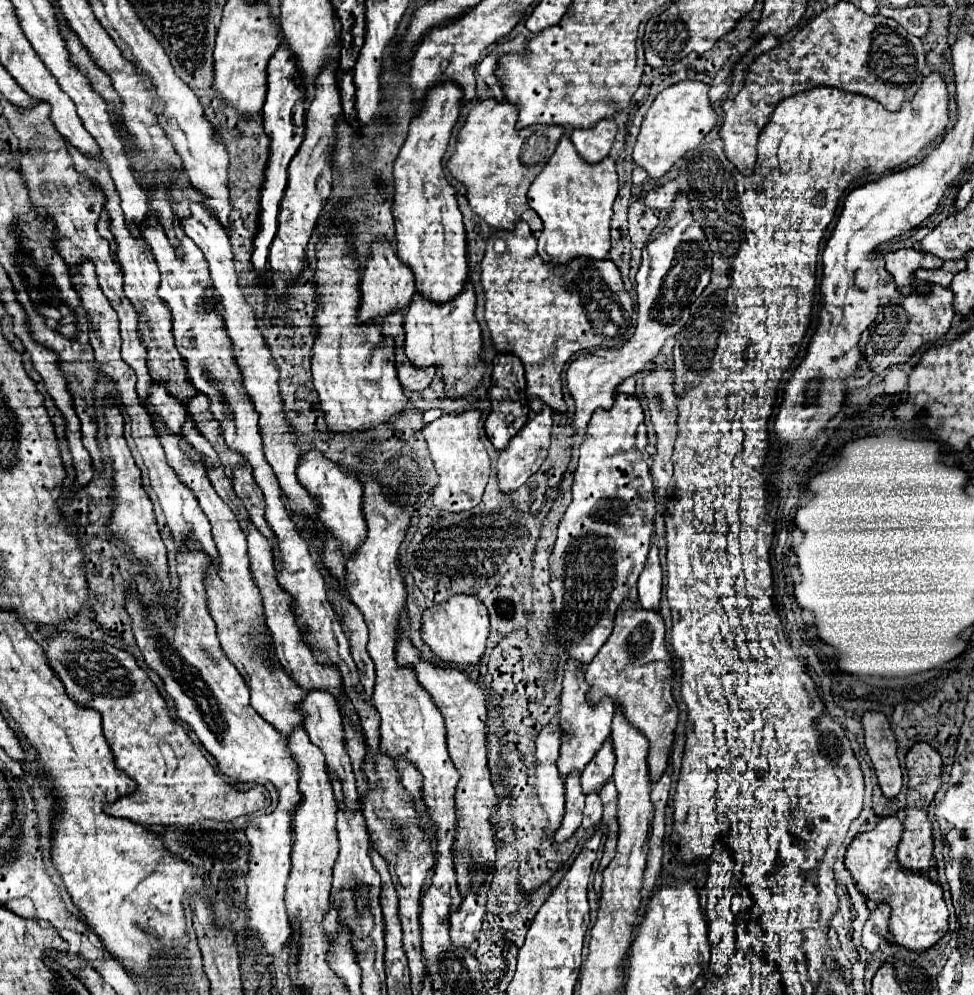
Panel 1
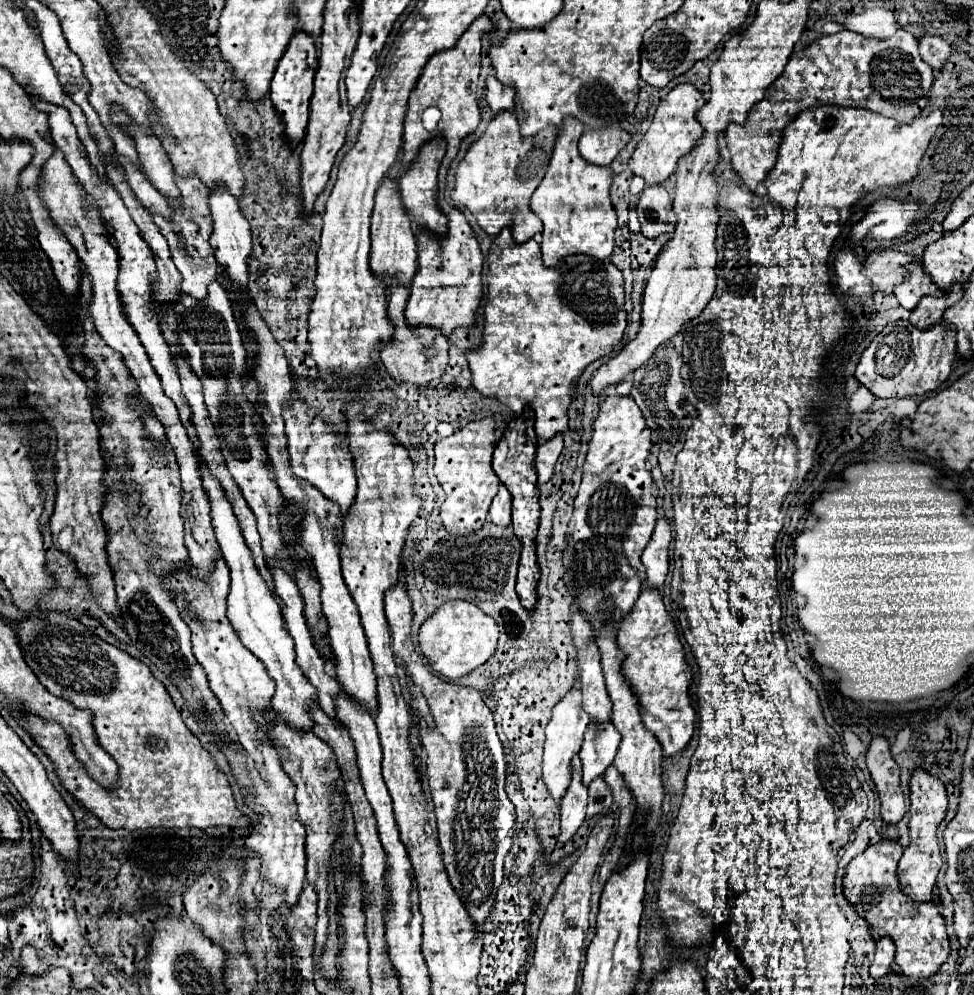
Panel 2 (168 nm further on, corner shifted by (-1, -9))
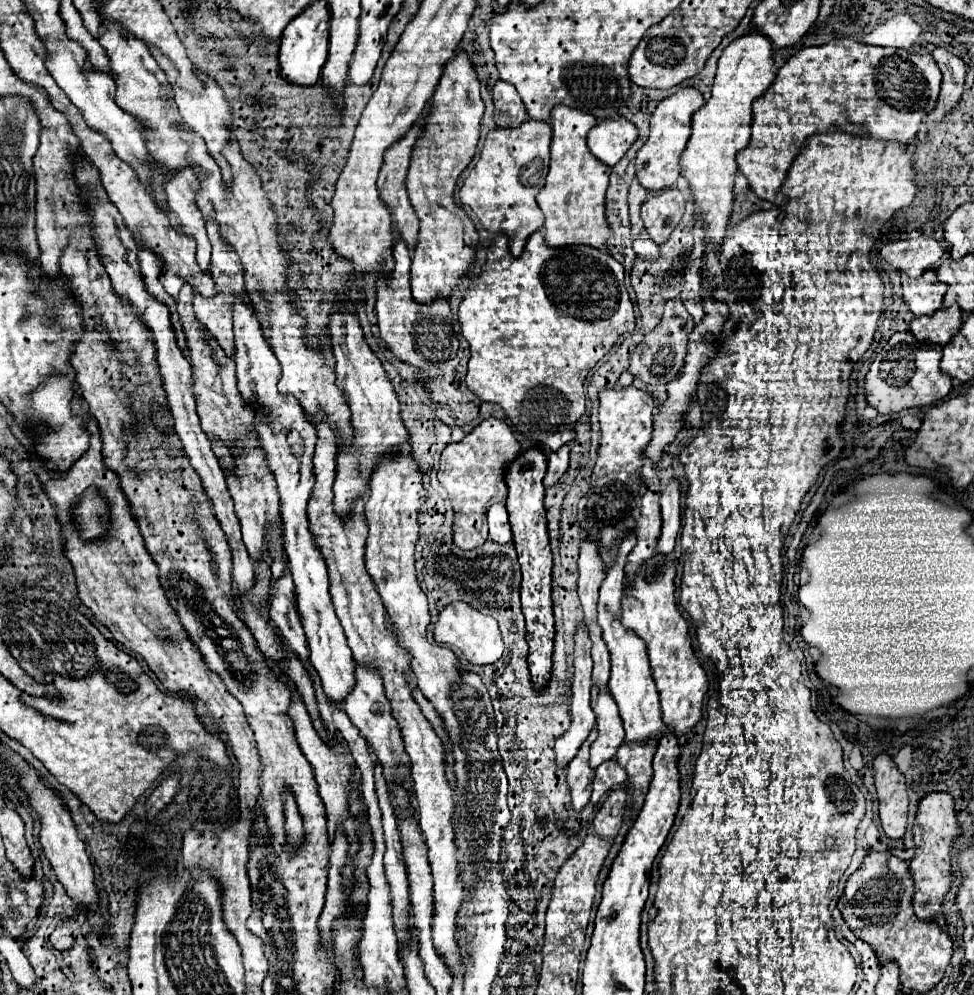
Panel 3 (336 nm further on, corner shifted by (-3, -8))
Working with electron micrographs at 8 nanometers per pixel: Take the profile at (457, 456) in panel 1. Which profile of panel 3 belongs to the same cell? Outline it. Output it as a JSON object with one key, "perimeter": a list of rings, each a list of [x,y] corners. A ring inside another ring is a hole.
{"perimeter":[[[478,424],[460,442],[448,444],[440,458],[438,480],[452,500],[454,544],[460,546],[462,550],[472,550],[486,542],[488,538],[486,510],[490,508],[490,502],[500,502],[506,498],[504,468],[510,460],[514,460],[514,456],[518,456],[518,448],[514,446],[514,440],[510,440],[506,424],[502,424],[502,428],[486,426],[488,424]]]}

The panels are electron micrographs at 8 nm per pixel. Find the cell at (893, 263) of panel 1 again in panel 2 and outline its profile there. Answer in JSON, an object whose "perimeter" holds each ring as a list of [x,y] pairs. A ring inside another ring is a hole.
{"perimeter":[[[910,263],[910,265],[906,265],[906,269],[908,269],[906,281],[902,283],[900,291],[894,291],[896,299],[900,301],[900,305],[904,309],[912,311],[920,303],[920,299],[926,295],[932,295],[932,297],[944,295],[944,291],[930,281],[930,277],[924,273],[920,263]]]}

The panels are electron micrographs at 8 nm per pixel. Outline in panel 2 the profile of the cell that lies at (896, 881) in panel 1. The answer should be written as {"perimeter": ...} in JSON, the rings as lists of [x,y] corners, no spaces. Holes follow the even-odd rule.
{"perimeter":[[[880,841],[878,845],[868,847],[864,853],[860,853],[858,857],[854,857],[846,869],[844,875],[844,897],[848,899],[848,903],[852,903],[856,907],[856,913],[868,923],[868,927],[874,931],[874,939],[880,937],[890,937],[896,945],[896,961],[900,971],[906,977],[914,977],[914,979],[928,979],[932,975],[938,973],[938,969],[942,967],[942,963],[948,959],[950,955],[950,941],[948,941],[948,933],[944,927],[944,917],[938,913],[936,903],[914,903],[912,899],[908,899],[908,895],[904,895],[902,891],[894,889],[894,875],[896,875],[896,867],[898,861],[902,857],[902,847],[898,841]]]}

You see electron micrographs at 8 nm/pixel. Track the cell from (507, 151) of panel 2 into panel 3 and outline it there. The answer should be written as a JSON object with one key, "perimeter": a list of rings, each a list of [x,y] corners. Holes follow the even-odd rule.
{"perimeter":[[[526,120],[518,128],[494,128],[488,132],[480,150],[480,160],[466,176],[458,196],[470,206],[480,224],[488,232],[506,234],[510,240],[510,254],[518,256],[524,250],[530,234],[544,226],[544,214],[536,204],[536,194],[544,186],[550,162],[552,128],[548,122]]]}

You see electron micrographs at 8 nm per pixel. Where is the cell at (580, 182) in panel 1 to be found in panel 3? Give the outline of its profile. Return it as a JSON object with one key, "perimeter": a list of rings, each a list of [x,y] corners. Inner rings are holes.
{"perimeter":[[[558,104],[552,110],[552,160],[546,176],[544,188],[538,192],[536,200],[546,216],[544,238],[550,248],[560,248],[568,244],[586,244],[598,250],[606,248],[606,242],[612,238],[612,228],[606,220],[606,188],[610,168],[594,158],[586,146],[586,134],[596,124],[596,118]]]}

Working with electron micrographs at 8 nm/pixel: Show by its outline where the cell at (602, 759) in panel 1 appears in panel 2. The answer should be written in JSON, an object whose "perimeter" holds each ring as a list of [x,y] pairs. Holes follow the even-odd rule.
{"perimeter":[[[608,721],[608,727],[588,727],[584,735],[584,743],[580,749],[580,759],[584,767],[584,785],[590,785],[596,777],[600,777],[608,765],[612,765],[616,751],[620,745],[620,733]]]}

